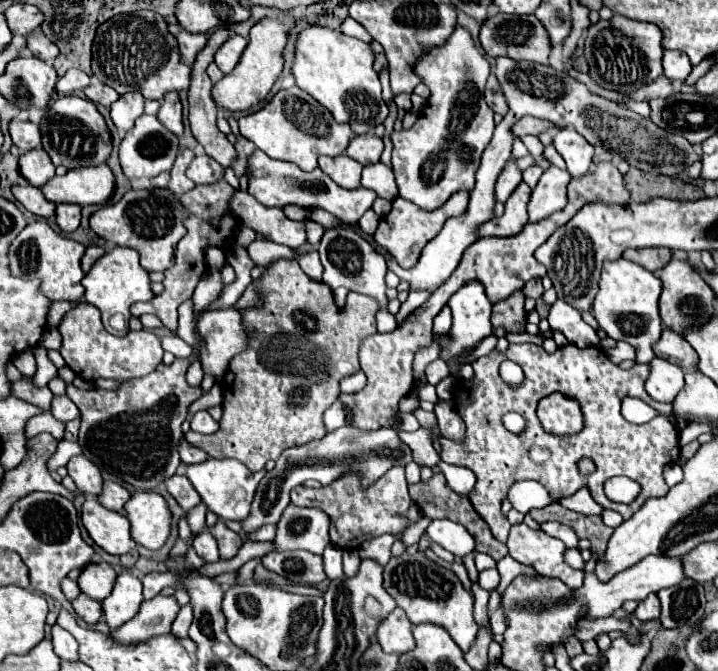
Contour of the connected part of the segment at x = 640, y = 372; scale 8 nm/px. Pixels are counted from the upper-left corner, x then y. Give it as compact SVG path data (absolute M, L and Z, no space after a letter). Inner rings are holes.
M510 344L506 352L492 350L488 356L478 358L476 362L472 362L472 368L474 380L460 380L454 384L452 390L456 412L466 424L466 436L460 442L438 438L442 446L440 458L446 464L466 466L476 474L476 486L474 490L470 490L468 500L472 502L478 516L490 526L496 540L506 543L508 539L511 524L500 510L500 504L508 496L510 486L518 480L542 482L556 500L572 496L580 488L588 488L592 498L602 508L620 512L624 520L628 520L648 498L668 494L668 486L662 478L662 468L664 464L676 462L680 456L678 430L670 420L666 420L666 416L672 412L672 406L664 402L654 402L644 390L644 382L650 374L650 364L634 364L630 370L622 370L612 364L600 348L580 350L578 346L568 344L558 348L554 354L548 354L542 346L536 344ZM504 360L512 360L524 370L522 384L508 386L500 378L498 368ZM552 392L574 398L580 404L582 414L586 414L586 424L582 432L574 436L554 436L542 428L536 416L536 406L538 400L550 396ZM624 396L638 396L640 400L656 408L660 416L640 426L626 422L620 414L620 402ZM506 412L518 412L520 416L524 416L524 434L510 434L502 426L502 416ZM532 446L548 448L550 458L542 464L532 462L528 456ZM580 458L590 458L596 470L588 476L582 476L578 470ZM616 474L624 474L642 486L642 492L634 502L618 504L606 498L604 482Z

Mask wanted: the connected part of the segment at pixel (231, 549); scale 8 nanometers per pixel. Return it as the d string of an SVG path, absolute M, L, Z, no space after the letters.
M222 522L216 524L216 528L210 528L210 534L218 540L218 550L220 550L220 560L230 560L238 554L242 540L236 532L228 530Z

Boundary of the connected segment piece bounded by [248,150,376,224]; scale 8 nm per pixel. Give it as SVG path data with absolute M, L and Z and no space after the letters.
M256 150L250 158L248 158L248 166L250 166L250 174L248 174L248 192L262 204L266 206L286 206L286 204L298 204L304 208L322 208L338 218L342 218L344 222L358 222L360 216L372 208L372 202L376 200L376 192L368 190L368 188L354 188L354 190L346 190L342 186L338 186L328 174L324 174L320 168L312 170L312 172L302 172L296 164L290 162L280 162L280 160L272 160L270 156L266 156L262 150Z

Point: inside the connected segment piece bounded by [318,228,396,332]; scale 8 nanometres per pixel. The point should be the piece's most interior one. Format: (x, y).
(349, 260)

